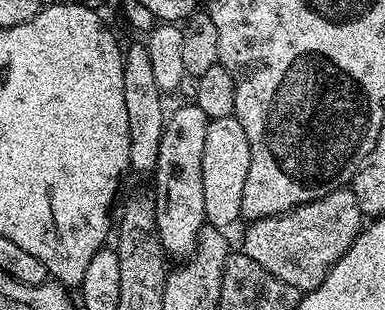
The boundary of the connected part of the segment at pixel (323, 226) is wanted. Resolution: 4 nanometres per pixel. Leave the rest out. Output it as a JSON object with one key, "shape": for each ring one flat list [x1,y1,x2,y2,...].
{"shape":[[346,187,331,191,311,203,296,205,286,213,248,222,247,228,249,230,245,233,245,245,243,245,245,254,255,263,259,263,263,271,271,271,275,279,283,279,283,283,291,283,291,287,308,291,323,283,333,264,349,250,353,240,360,235,363,228,363,214,352,188]]}

